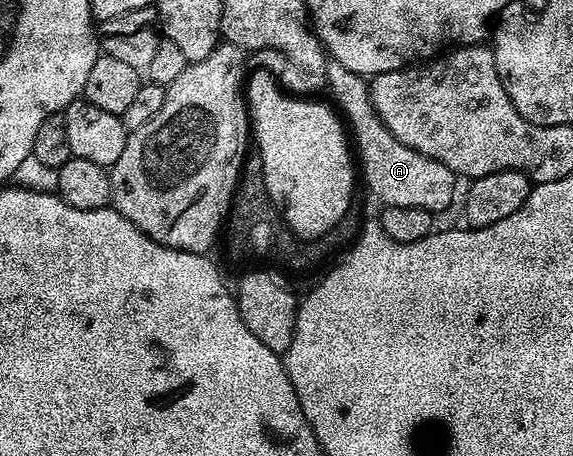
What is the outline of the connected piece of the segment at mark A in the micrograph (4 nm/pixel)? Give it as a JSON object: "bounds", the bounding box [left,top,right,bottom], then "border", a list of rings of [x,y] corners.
{"bounds":[324,62,458,214],"border":[[[330,62],[326,65],[324,84],[330,87],[337,111],[344,117],[353,139],[354,136],[356,138],[354,146],[357,157],[358,154],[360,156],[358,164],[361,175],[363,172],[367,186],[382,201],[380,203],[385,207],[407,206],[426,209],[435,214],[441,214],[451,206],[456,194],[458,177],[442,162],[436,162],[435,159],[405,146],[384,126],[383,120],[372,106],[367,77],[358,76],[352,70]]]}

